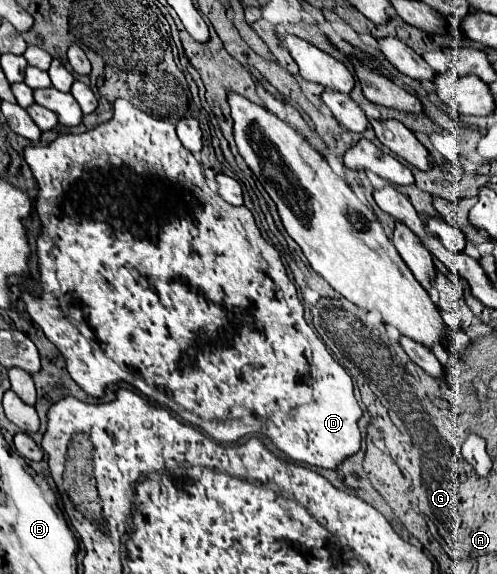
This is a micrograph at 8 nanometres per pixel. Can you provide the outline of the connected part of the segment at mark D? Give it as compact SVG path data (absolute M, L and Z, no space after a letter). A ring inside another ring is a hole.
M117 100L111 120L83 134L59 134L49 146L27 146L23 150L23 158L37 182L35 210L41 222L41 234L36 241L36 255L39 260L38 280L41 290L39 294L31 294L25 286L19 286L21 302L25 304L25 310L29 312L33 322L37 322L37 326L45 332L47 340L59 350L69 376L83 392L101 398L109 384L127 382L147 400L169 408L183 422L207 432L221 444L235 442L245 434L259 434L271 440L285 458L327 470L335 470L345 458L353 456L359 450L361 434L357 422L363 412L353 396L351 376L329 354L315 330L307 326L295 284L289 280L277 248L263 240L253 214L245 206L235 208L227 204L219 194L209 190L199 162L195 162L193 154L181 144L171 122L151 118L131 102ZM58 290L61 296L71 298L71 304L59 306L56 298Z

